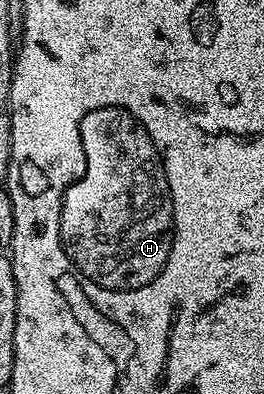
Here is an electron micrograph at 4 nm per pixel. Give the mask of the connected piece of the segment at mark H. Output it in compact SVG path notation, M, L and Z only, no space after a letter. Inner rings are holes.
M93 105L93 109L85 109L81 121L77 121L77 145L81 145L81 173L73 181L65 181L61 205L57 205L57 245L61 245L61 257L69 261L69 273L81 285L93 285L93 289L117 293L117 297L145 293L145 289L153 289L165 277L165 269L173 261L173 245L177 245L177 197L173 197L165 153L161 153L153 129L129 105ZM89 185L97 193L89 193Z

